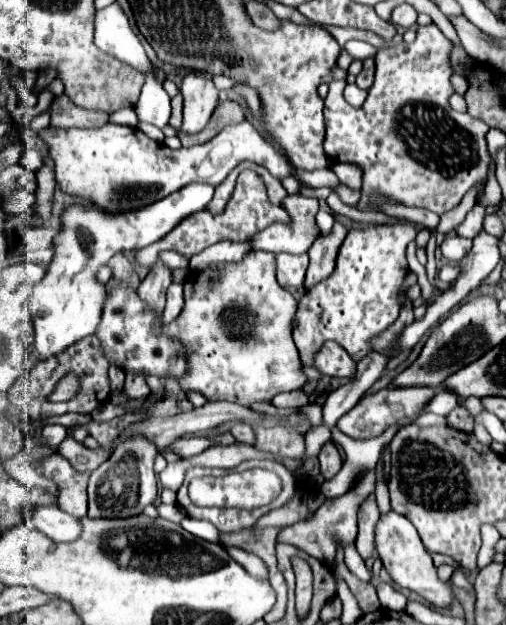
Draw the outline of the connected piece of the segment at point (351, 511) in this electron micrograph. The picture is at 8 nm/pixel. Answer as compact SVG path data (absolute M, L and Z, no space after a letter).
M370 469L370 471L364 471L364 473L358 475L358 479L354 481L354 487L348 493L344 493L336 499L326 499L322 503L322 507L310 519L304 519L304 521L294 523L294 525L286 527L284 531L280 531L278 541L290 543L290 545L306 551L308 555L320 559L322 563L332 565L334 559L336 559L338 547L348 547L356 541L356 535L358 535L358 519L356 519L358 509L374 493L376 493L376 469Z

